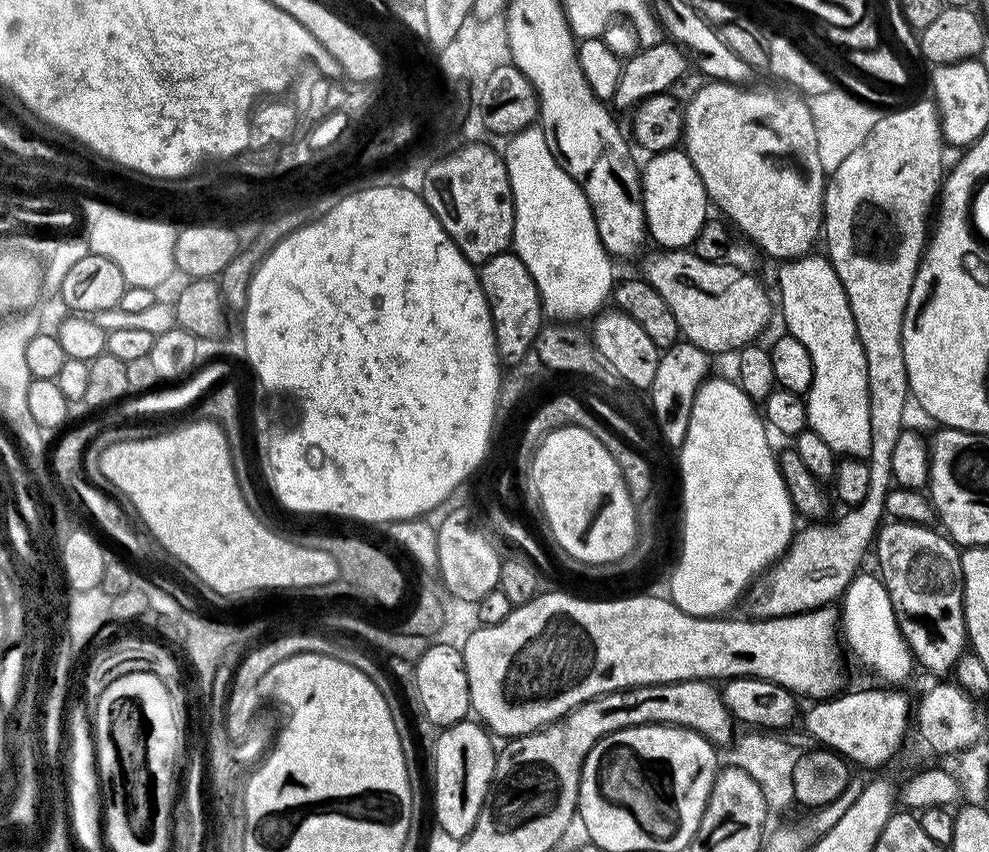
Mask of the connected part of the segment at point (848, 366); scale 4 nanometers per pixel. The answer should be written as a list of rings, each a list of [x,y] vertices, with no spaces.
[[[809,254],[790,260],[779,265],[780,268],[780,304],[778,300],[778,308],[784,311],[784,324],[787,335],[798,338],[798,342],[802,342],[802,346],[806,346],[806,350],[810,350],[810,362],[814,362],[814,378],[812,384],[808,387],[806,393],[806,403],[808,406],[808,428],[816,432],[826,442],[826,446],[830,446],[832,451],[844,458],[864,458],[869,455],[871,450],[870,436],[870,406],[868,405],[868,388],[867,388],[867,364],[866,354],[863,353],[862,342],[855,330],[854,315],[851,313],[850,302],[847,301],[846,290],[843,289],[842,282],[839,281],[838,274],[835,273],[834,266],[831,264],[827,255]]]

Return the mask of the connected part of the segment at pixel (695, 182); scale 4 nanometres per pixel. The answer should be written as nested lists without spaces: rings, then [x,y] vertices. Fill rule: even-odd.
[[[683,150],[657,152],[642,168],[644,194],[644,222],[647,231],[664,250],[684,250],[695,245],[698,230],[709,219],[708,192],[699,174],[694,170],[688,153]]]

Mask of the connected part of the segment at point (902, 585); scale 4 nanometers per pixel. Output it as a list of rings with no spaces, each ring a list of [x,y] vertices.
[[[893,519],[891,522],[884,522],[880,525],[874,541],[874,554],[876,550],[876,560],[880,563],[880,572],[878,571],[879,579],[884,581],[884,589],[888,591],[888,597],[892,603],[892,609],[896,615],[896,621],[900,627],[902,638],[908,644],[911,650],[915,663],[920,664],[928,672],[933,672],[936,678],[944,678],[944,676],[955,669],[957,662],[961,656],[965,655],[966,645],[968,642],[968,631],[966,630],[966,622],[964,621],[964,586],[962,584],[962,570],[960,569],[960,553],[961,549],[953,544],[951,539],[943,531],[935,532],[932,526],[928,524],[912,524],[908,520]]]

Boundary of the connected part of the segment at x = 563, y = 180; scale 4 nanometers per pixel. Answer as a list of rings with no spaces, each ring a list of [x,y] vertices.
[[[533,124],[515,133],[503,149],[504,164],[510,178],[512,204],[515,207],[515,226],[512,231],[512,250],[530,271],[539,288],[545,315],[558,322],[572,322],[574,318],[593,317],[611,297],[615,285],[613,259],[598,238],[597,224],[580,184],[566,174],[554,158],[545,140],[544,129]]]

